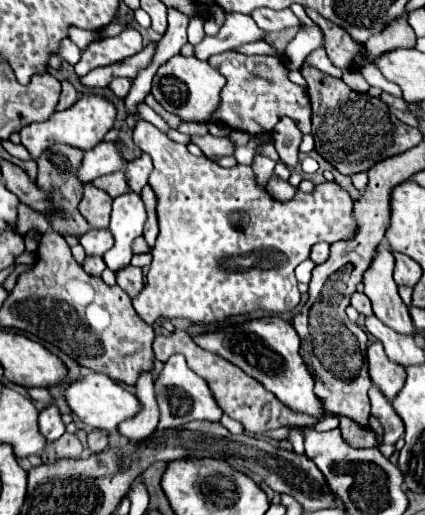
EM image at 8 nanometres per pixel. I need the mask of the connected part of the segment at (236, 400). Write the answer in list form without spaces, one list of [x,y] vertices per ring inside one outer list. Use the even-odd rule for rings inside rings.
[[[173,331],[171,335],[163,337],[163,335],[157,335],[155,341],[153,341],[153,351],[155,351],[155,357],[159,361],[167,361],[173,353],[183,353],[187,357],[187,365],[197,373],[201,375],[209,387],[213,389],[215,393],[215,399],[217,399],[217,405],[235,421],[243,423],[245,431],[255,435],[255,433],[265,433],[269,429],[277,429],[277,427],[311,427],[315,425],[317,421],[311,419],[309,415],[303,415],[303,413],[293,413],[289,411],[289,407],[285,407],[271,391],[267,391],[257,379],[253,377],[247,377],[247,373],[243,369],[237,369],[233,363],[225,361],[223,357],[215,355],[215,353],[209,353],[205,349],[201,349],[189,333],[185,331]]]

